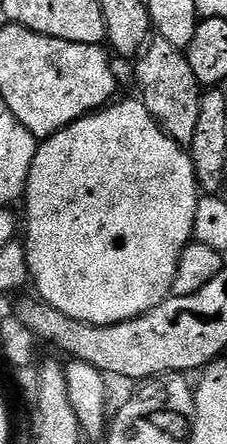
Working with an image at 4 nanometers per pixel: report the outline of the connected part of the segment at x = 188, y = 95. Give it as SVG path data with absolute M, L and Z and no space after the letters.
M155 38L146 44L136 60L134 75L138 78L140 101L152 113L152 117L162 126L162 132L176 142L189 145L196 137L196 125L200 122L200 101L204 94L201 83L196 81L196 73L192 73L192 65L188 65L185 50L176 45L168 45L168 41Z

